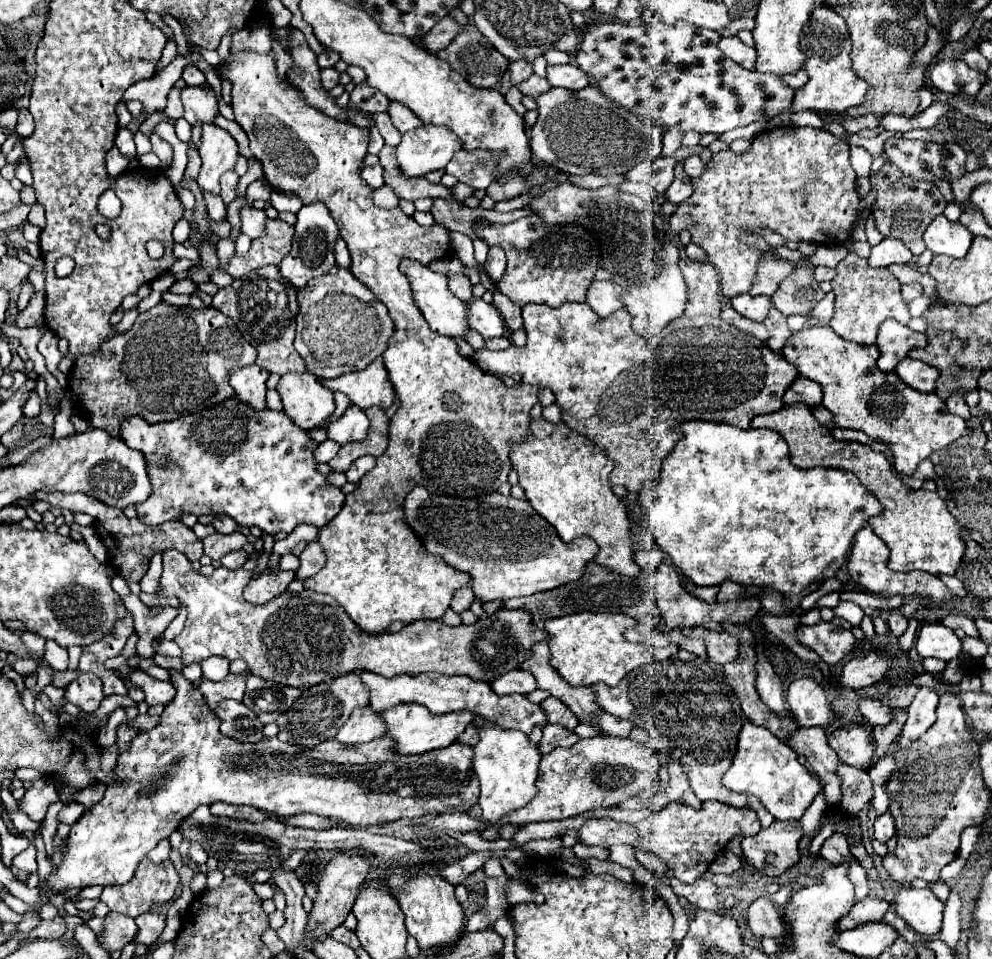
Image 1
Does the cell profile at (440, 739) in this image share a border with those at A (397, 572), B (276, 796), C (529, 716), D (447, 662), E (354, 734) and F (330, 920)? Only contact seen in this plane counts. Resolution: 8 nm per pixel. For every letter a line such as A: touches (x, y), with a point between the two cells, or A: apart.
A: apart
B: touches (415, 754)
C: touches (430, 710)
D: apart
E: touches (384, 722)
F: apart

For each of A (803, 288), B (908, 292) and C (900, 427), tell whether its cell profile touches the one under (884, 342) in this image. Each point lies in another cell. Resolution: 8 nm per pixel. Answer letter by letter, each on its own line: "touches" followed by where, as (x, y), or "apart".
A: apart
B: apart
C: touches (876, 362)

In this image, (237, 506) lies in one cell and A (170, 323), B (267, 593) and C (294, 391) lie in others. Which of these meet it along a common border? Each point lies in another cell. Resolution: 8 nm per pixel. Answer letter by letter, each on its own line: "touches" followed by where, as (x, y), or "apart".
A: touches (172, 419)
B: apart
C: touches (294, 421)

